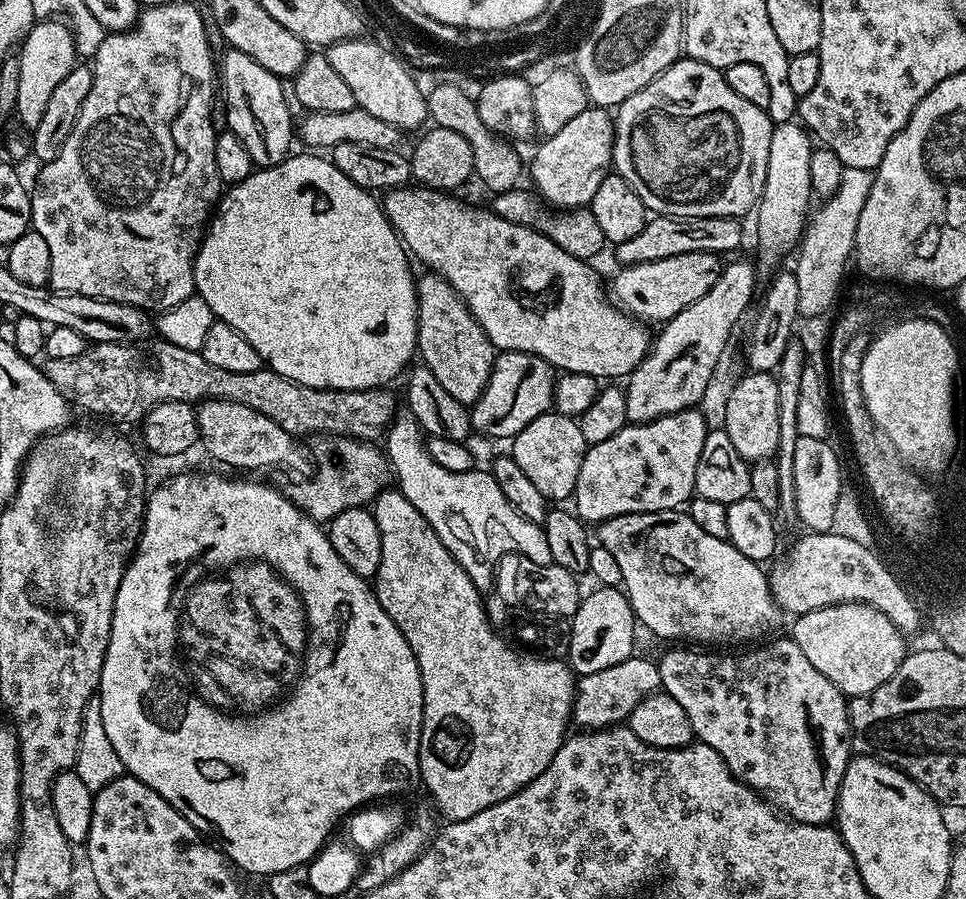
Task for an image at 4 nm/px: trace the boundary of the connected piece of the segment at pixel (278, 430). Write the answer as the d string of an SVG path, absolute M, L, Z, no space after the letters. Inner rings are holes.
M205 400L196 408L196 421L200 431L199 443L220 464L229 464L232 468L289 468L292 472L307 473L313 467L314 460L303 448L301 441L292 436L278 422L270 422L266 414L258 414L258 410L250 410L250 406L242 406L229 400Z

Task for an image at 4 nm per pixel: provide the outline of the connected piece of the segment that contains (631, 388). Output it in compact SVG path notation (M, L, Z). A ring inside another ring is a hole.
M751 259L725 263L718 282L714 282L698 302L674 314L674 318L663 321L661 328L664 329L657 336L655 333L647 355L627 377L624 392L629 423L645 424L699 405L699 400L712 384L712 375L728 348L728 339L736 323L743 318L748 307L753 307L756 280L758 273Z

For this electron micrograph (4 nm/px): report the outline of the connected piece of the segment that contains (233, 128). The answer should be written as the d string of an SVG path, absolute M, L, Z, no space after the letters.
M228 50L218 64L218 80L224 83L222 97L228 111L227 131L242 138L242 146L246 146L256 168L273 168L275 164L281 164L293 151L292 136L294 140L294 120L292 124L289 97L285 85L284 88L280 85L283 84L281 77L270 74L266 66L258 66L250 54Z

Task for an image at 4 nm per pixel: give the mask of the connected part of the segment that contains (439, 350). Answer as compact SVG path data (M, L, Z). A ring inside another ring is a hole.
M424 274L416 281L418 306L418 334L416 347L422 364L430 369L434 377L458 402L471 406L484 390L492 373L492 367L498 355L498 349L486 338L486 330L478 326L474 314L462 302L462 298L442 277Z

